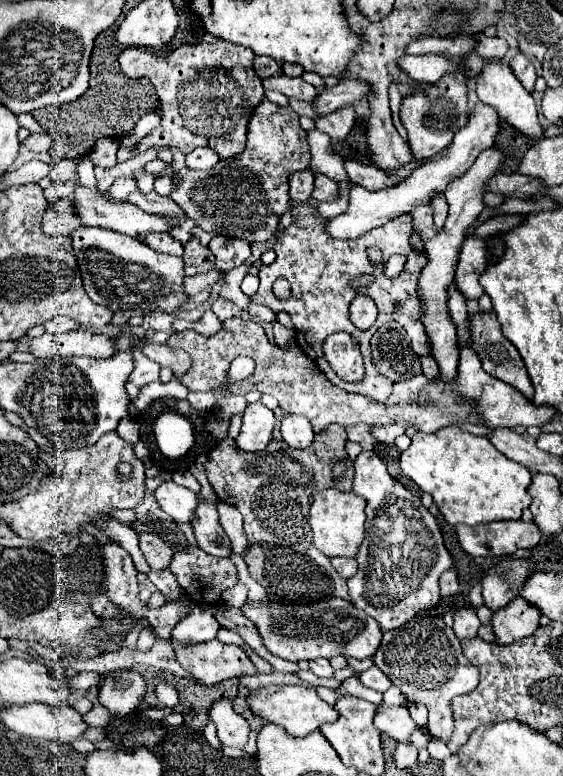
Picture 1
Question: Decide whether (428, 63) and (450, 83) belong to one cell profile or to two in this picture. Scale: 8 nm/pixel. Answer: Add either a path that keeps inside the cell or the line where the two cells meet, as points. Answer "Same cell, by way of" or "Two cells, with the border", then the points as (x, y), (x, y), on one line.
Two cells, with the border (422, 86), (434, 84), (441, 76), (458, 69)

